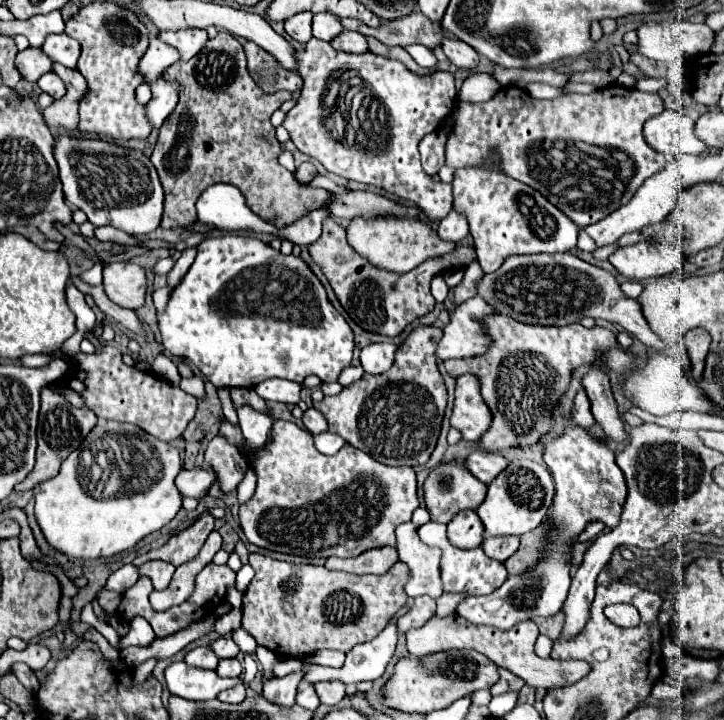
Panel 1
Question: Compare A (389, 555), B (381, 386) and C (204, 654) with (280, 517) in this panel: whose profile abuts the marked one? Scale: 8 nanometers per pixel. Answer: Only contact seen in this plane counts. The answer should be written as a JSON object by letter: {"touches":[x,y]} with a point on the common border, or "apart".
{"A":{"touches":[360,553]},"B":{"touches":[378,461]},"C":"apart"}

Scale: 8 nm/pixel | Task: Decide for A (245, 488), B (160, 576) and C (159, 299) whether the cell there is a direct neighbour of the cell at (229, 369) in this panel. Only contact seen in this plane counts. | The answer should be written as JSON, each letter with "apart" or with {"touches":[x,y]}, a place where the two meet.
{"A":"apart","B":"apart","C":{"touches":[167,302]}}

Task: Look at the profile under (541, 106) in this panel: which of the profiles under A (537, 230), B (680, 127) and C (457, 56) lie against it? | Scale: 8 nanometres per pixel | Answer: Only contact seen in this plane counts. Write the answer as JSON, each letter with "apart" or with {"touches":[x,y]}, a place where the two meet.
{"A":{"touches":[542,194]},"B":{"touches":[645,138]},"C":"apart"}

